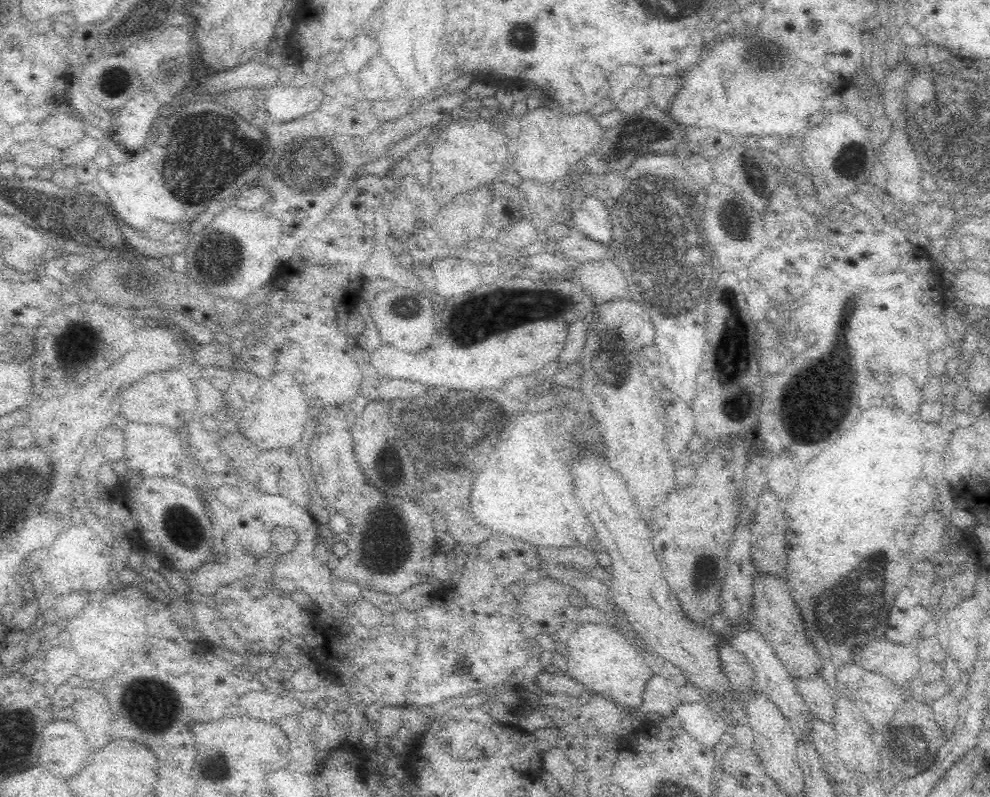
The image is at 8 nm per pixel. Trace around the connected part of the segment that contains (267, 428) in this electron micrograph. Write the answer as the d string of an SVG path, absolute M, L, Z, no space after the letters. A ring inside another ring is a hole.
M290 372L284 374L284 380L268 380L256 398L242 410L240 416L240 430L246 438L250 438L262 450L266 448L282 448L298 442L304 430L304 408L306 408L306 394L300 390L300 384L294 380ZM300 416L302 418L296 418Z

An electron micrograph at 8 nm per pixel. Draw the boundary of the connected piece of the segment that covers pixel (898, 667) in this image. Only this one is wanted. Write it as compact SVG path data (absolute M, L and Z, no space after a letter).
M888 638L872 639L862 645L853 656L853 662L870 672L890 676L896 684L910 682L914 670L918 672L918 650L912 644L900 646Z

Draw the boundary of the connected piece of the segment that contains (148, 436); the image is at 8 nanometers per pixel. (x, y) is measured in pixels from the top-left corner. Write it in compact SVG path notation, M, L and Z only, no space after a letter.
M128 424L124 428L124 442L126 442L126 464L128 470L132 468L134 472L140 474L166 474L172 476L172 479L185 481L189 487L198 488L199 483L194 476L194 468L189 452L184 452L180 446L178 434L168 428L168 426L158 426L158 424Z

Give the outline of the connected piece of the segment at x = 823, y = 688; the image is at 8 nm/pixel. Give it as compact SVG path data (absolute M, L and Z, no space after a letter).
M816 675L810 676L806 680L792 677L792 682L796 685L797 693L804 699L806 706L815 713L815 717L824 722L832 722L836 702L832 697L828 682Z

